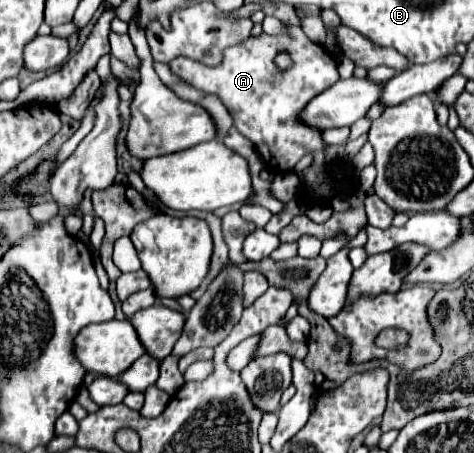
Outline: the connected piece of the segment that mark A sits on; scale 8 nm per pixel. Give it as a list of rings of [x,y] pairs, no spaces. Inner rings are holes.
[[[285,22],[285,34],[265,34],[251,36],[243,44],[225,48],[223,64],[217,68],[207,68],[205,64],[177,56],[169,62],[169,68],[177,78],[185,84],[207,92],[217,94],[233,118],[233,126],[253,142],[261,158],[275,170],[275,172],[289,172],[295,168],[299,158],[307,152],[313,152],[315,164],[325,166],[323,158],[323,140],[321,132],[309,128],[297,120],[297,112],[319,92],[329,88],[339,80],[337,62],[331,54],[325,52],[323,46],[313,44],[301,30],[299,24]],[[287,50],[293,58],[293,66],[289,70],[279,70],[273,64],[277,52]]]

